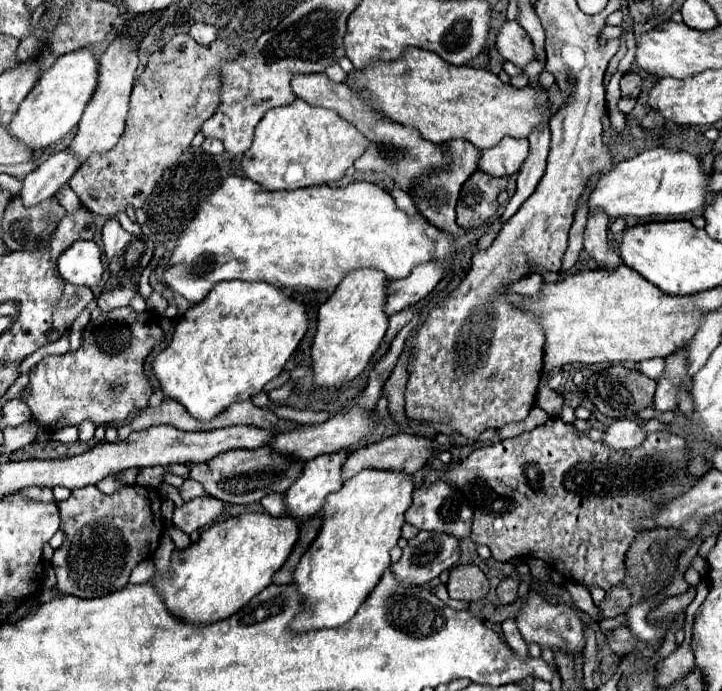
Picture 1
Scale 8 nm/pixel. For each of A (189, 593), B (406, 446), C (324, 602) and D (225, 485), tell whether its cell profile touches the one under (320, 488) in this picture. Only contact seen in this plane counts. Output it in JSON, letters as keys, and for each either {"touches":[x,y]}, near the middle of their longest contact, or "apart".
{"A":{"touches":[291,518]},"B":{"touches":[342,465]},"C":{"touches":[327,495]},"D":{"touches":[296,478]}}

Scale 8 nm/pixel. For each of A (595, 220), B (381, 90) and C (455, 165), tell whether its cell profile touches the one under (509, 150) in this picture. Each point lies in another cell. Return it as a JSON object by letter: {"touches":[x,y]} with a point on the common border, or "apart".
{"A":"apart","B":{"touches":[501,140]},"C":{"touches":[477,159]}}

